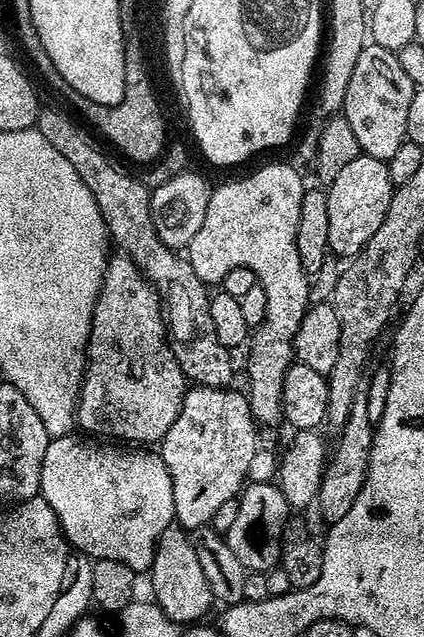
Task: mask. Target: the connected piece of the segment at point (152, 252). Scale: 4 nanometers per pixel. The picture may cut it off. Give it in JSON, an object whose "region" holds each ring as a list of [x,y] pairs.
{"region":[[[44,108],[39,114],[37,128],[69,163],[73,163],[73,171],[81,175],[81,183],[89,187],[93,199],[97,199],[97,207],[103,216],[103,222],[107,228],[107,236],[113,242],[122,256],[127,257],[135,264],[144,277],[150,281],[159,296],[159,304],[163,311],[163,319],[167,322],[167,339],[171,343],[171,350],[181,367],[181,371],[186,375],[188,382],[195,385],[204,385],[214,389],[226,389],[232,384],[235,377],[235,365],[231,362],[232,350],[226,349],[217,339],[217,330],[213,327],[213,315],[209,311],[212,294],[209,286],[201,279],[197,279],[197,271],[187,262],[186,256],[182,252],[170,249],[165,243],[161,243],[161,235],[157,235],[157,227],[153,227],[153,215],[151,214],[151,190],[143,184],[138,176],[126,173],[123,169],[118,169],[105,154],[99,150],[99,145],[78,125],[75,121],[70,121],[59,109]]]}

